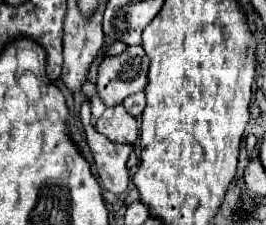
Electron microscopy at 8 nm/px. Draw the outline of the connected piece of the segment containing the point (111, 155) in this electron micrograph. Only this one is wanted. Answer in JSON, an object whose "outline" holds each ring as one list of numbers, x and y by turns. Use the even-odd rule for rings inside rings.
{"outline":[[84,100,80,118,83,127,85,127,85,137,87,143,91,147,95,165,97,165,97,173,99,179,103,183,103,187,115,195,127,191,127,183,129,183,129,171,127,171,127,159,133,153,133,145,119,145,109,141,105,135,97,133,97,129,93,127,91,119,89,119,89,104]]}

